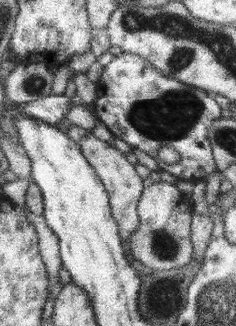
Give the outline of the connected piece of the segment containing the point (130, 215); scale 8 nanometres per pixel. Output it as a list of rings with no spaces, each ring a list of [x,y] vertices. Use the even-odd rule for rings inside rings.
[[[88,133],[86,137],[78,141],[80,150],[83,156],[88,160],[88,163],[95,169],[101,182],[104,184],[105,190],[109,197],[109,204],[112,215],[116,220],[119,236],[122,240],[125,255],[130,258],[129,241],[133,231],[140,225],[140,218],[137,212],[137,205],[142,195],[142,190],[145,188],[142,183],[143,179],[138,176],[134,169],[134,165],[122,154],[114,145],[108,145],[107,142],[100,141],[93,134]]]

